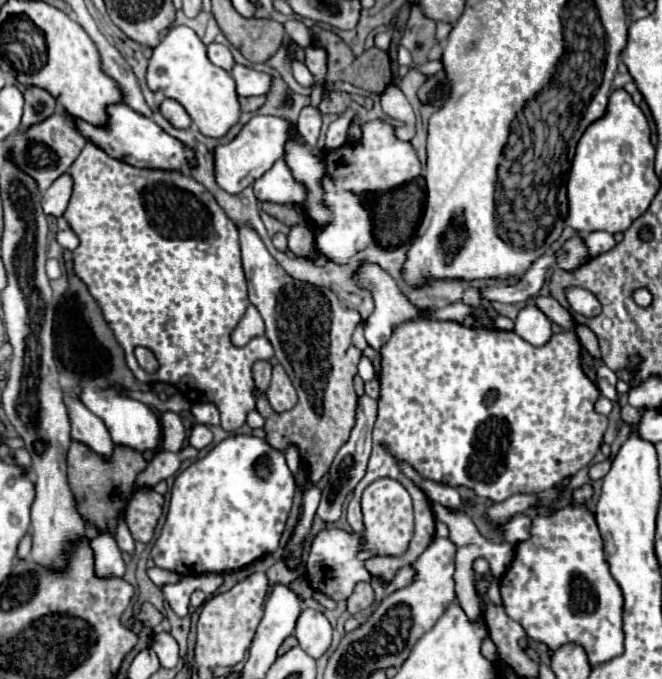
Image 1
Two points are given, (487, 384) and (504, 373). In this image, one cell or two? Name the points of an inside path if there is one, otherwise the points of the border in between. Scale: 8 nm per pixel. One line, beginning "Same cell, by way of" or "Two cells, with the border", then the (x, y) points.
Same cell, by way of (492, 371)

